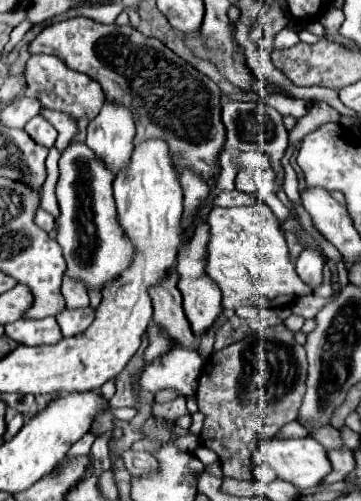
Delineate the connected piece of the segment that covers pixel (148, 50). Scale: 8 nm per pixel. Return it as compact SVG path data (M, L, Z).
M70 17L70 19L64 19L64 21L44 27L36 35L36 39L28 45L28 51L32 55L36 55L36 53L58 55L60 59L64 59L64 63L70 69L86 73L92 79L96 77L106 99L122 101L132 111L132 115L136 119L136 129L138 129L134 143L152 139L152 137L162 137L170 143L172 159L176 165L196 169L202 177L208 177L208 179L218 175L218 169L220 169L218 153L224 147L224 125L220 121L222 93L214 81L210 81L202 73L198 73L194 67L184 63L158 39L144 37L130 25L124 25L124 27L108 25L106 27L102 23L94 23L92 19L86 19L86 17Z

